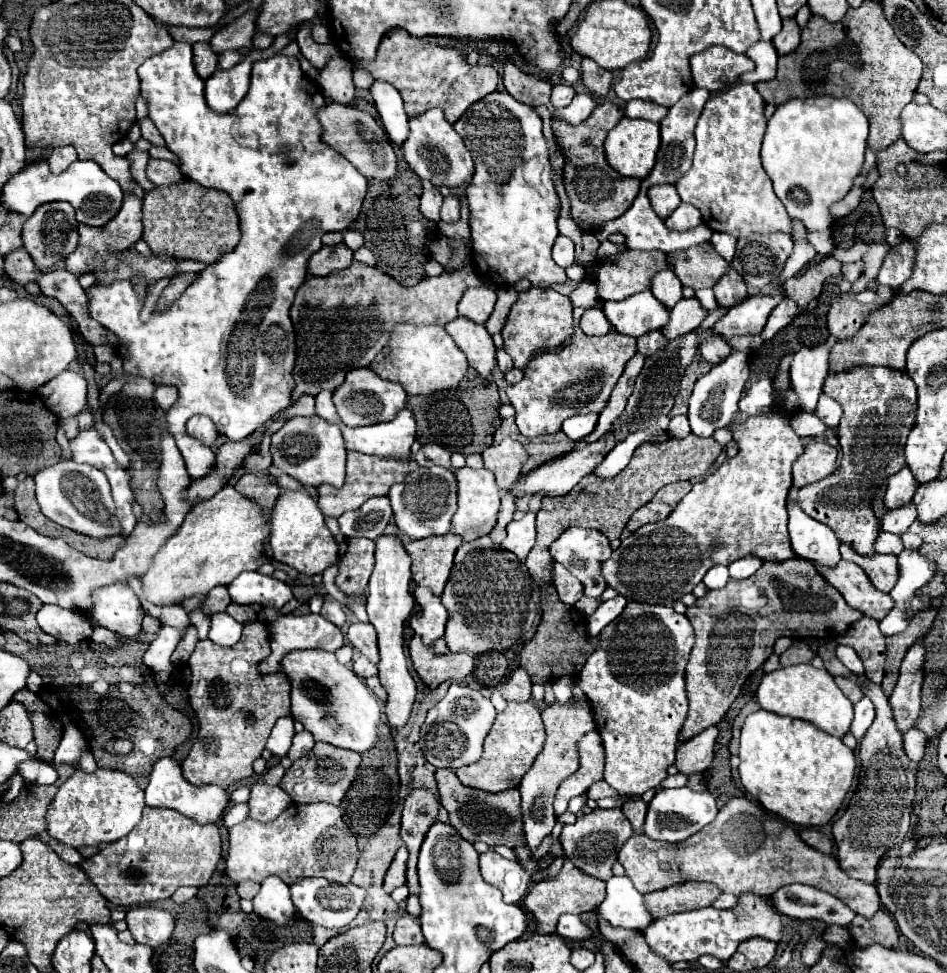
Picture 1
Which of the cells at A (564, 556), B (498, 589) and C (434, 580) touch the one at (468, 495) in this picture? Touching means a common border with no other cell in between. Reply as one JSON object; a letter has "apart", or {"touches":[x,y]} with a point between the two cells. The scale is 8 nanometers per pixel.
{"A":"apart","B":{"touches":[476,538]},"C":{"touches":[458,535]}}

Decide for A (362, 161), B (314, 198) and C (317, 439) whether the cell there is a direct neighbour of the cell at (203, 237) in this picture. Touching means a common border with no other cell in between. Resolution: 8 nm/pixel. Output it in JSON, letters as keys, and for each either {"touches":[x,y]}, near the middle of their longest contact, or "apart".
{"A":"apart","B":{"touches":[233,206]},"C":"apart"}

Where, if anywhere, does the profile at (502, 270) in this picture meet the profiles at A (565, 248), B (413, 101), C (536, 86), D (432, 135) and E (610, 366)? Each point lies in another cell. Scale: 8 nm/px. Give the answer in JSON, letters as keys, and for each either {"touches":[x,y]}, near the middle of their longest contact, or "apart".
{"A":{"touches":[551,254]},"B":{"touches":[472,104]},"C":{"touches":[518,101]},"D":{"touches":[467,150]},"E":"apart"}

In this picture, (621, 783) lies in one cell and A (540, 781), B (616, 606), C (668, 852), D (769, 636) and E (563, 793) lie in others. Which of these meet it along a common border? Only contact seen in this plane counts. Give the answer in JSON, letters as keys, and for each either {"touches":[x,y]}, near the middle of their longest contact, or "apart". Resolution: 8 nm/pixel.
{"A":{"touches":[593,712]},"B":{"touches":[613,619]},"C":"apart","D":{"touches":[684,675]},"E":{"touches":[604,752]}}

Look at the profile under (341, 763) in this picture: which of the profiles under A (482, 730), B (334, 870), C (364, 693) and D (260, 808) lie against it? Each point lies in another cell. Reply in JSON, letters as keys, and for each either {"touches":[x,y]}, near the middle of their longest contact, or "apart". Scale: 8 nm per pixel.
{"A":"apart","B":{"touches":[316,802]},"C":{"touches":[339,746]},"D":{"touches":[286,793]}}

